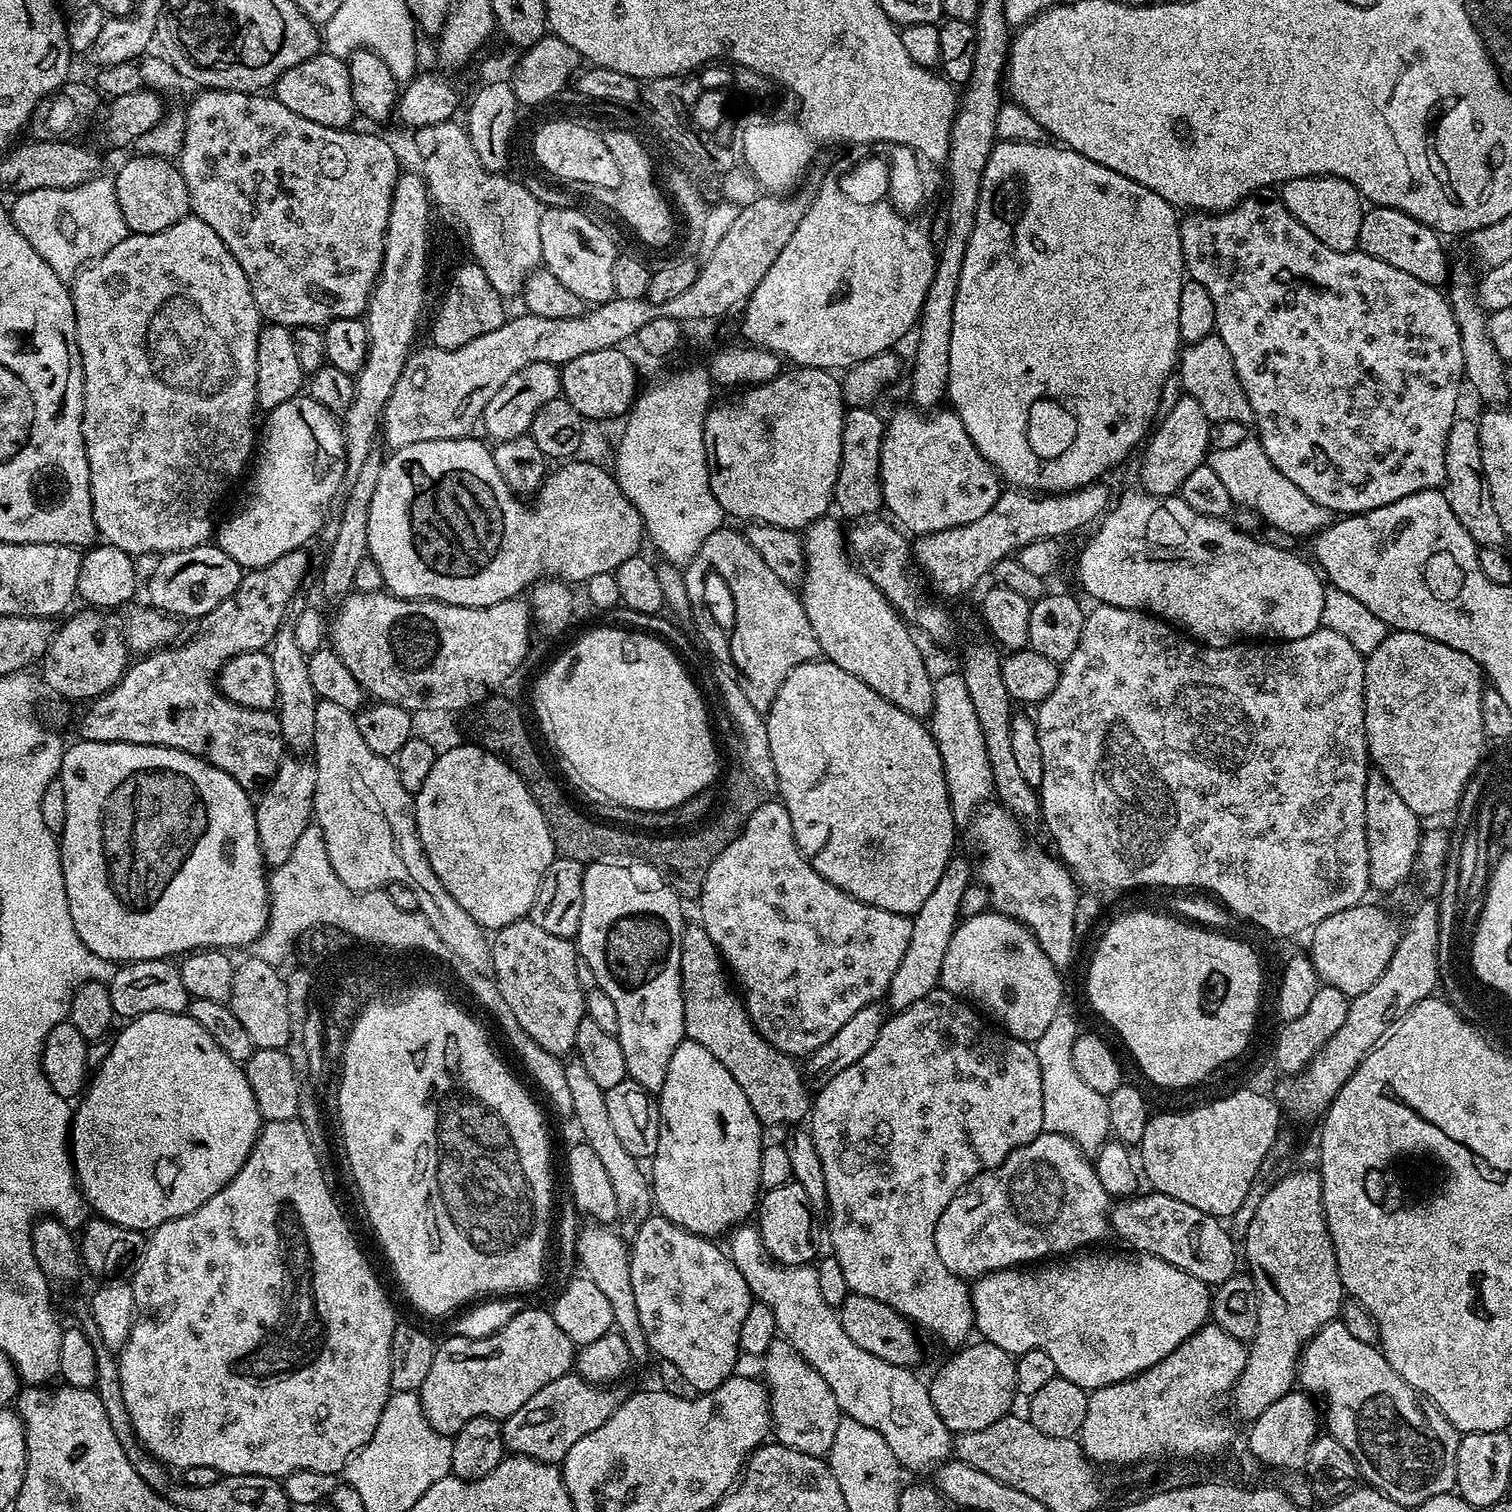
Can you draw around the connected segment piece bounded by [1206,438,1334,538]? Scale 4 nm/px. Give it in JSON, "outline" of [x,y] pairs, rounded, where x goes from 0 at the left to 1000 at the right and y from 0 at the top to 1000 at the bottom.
{"outline":[[[825,290],[812,298],[800,298],[798,308],[806,313],[806,319],[811,321],[811,327],[813,327],[815,334],[823,333],[826,336],[823,337],[831,342],[833,341],[839,349],[845,349],[856,356],[867,355],[873,350],[878,349],[882,343],[877,335],[872,335],[869,329],[864,329],[864,327],[861,327],[861,324],[858,324],[858,321],[856,321],[856,319],[853,319],[843,306],[840,306],[840,303],[837,303],[833,292],[830,290]]]}

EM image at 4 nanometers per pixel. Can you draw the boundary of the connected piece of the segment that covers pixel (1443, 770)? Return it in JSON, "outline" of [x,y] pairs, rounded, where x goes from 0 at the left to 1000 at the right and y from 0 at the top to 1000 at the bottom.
{"outline":[[[919,417],[918,421],[911,427],[911,430],[904,432],[902,437],[902,487],[905,491],[905,502],[909,506],[909,510],[913,511],[925,522],[927,530],[935,536],[935,538],[940,541],[952,540],[954,537],[962,535],[968,528],[968,521],[977,507],[982,502],[981,492],[983,487],[980,480],[980,459],[983,454],[981,442],[972,433],[967,433],[967,430],[962,430],[962,427],[954,427],[954,425],[948,425],[937,418]]]}

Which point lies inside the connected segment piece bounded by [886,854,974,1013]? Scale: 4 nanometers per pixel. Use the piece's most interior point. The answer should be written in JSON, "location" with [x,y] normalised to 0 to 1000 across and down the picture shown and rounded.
{"location":[608,644]}

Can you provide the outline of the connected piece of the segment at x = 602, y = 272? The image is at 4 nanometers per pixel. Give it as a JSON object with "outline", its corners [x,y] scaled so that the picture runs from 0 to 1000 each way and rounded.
{"outline":[[[362,138],[357,141],[356,155],[358,157],[359,177],[377,194],[382,194],[387,202],[400,201],[407,195],[406,192],[406,173],[409,169],[405,156],[399,151],[396,151],[390,144],[381,138]]]}

